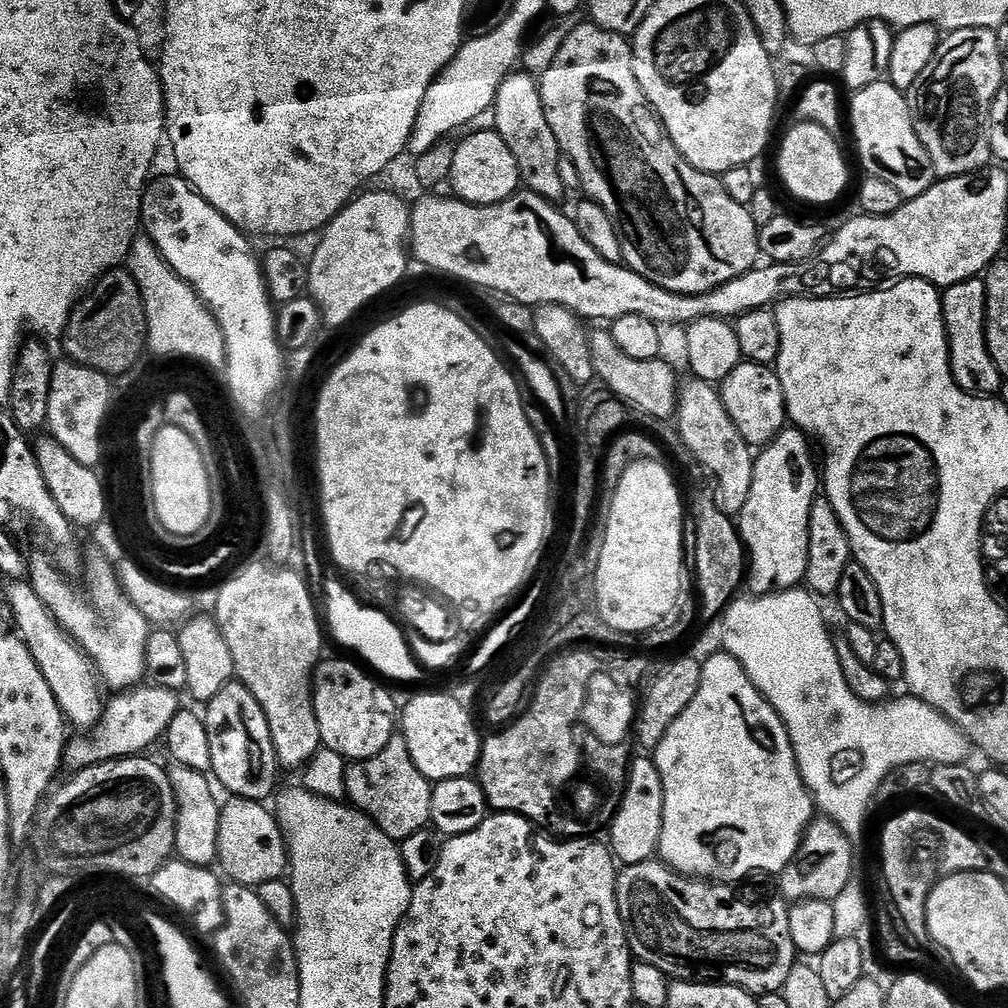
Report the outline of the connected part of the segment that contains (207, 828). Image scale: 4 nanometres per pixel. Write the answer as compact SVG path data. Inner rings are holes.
M177 762L172 766L167 769L167 773L176 795L175 855L194 866L206 868L215 865L218 860L218 826L222 807L221 801L216 801L217 789L213 781L198 769Z

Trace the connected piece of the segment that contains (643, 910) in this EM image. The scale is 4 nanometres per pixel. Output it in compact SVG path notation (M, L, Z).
M659 858L621 867L616 878L616 897L633 957L658 966L673 981L723 982L753 994L781 991L790 970L798 962L798 953L790 938L789 905L780 898L752 901L738 889L731 884L686 876Z

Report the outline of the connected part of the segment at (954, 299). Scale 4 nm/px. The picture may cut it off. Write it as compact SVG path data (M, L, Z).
M983 279L963 280L943 289L944 329L948 335L948 357L952 376L963 392L978 396L999 393L1002 377L986 342L986 286Z

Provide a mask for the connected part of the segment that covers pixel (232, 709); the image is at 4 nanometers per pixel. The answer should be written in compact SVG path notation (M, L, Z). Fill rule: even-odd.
M233 682L218 690L218 694L207 701L206 708L208 713L204 712L202 717L209 734L212 759L210 772L215 783L221 789L224 787L226 791L232 792L228 794L233 797L267 801L267 796L271 797L277 791L278 765L274 742L270 738L270 722L266 722L266 714L262 714L258 698L254 698L254 694L250 694L244 684Z

